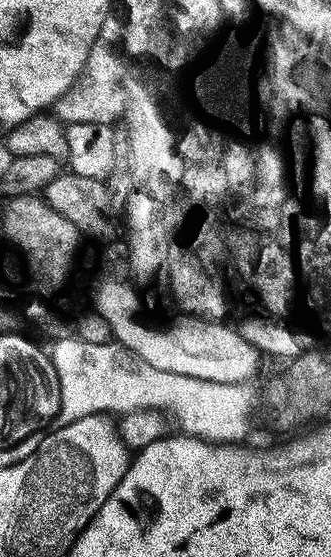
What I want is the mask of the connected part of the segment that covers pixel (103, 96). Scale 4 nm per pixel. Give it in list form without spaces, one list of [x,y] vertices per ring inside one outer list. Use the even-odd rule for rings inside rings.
[[[111,16],[102,22],[100,32],[89,49],[88,59],[82,65],[76,80],[63,92],[52,107],[52,113],[55,118],[63,122],[63,125],[72,123],[90,123],[93,120],[102,120],[105,118],[111,121],[119,121],[126,107],[126,96],[128,83],[126,76],[128,68],[124,63],[124,55],[120,41],[121,21],[117,17]],[[106,68],[114,71],[114,77],[110,77],[110,72]]]

